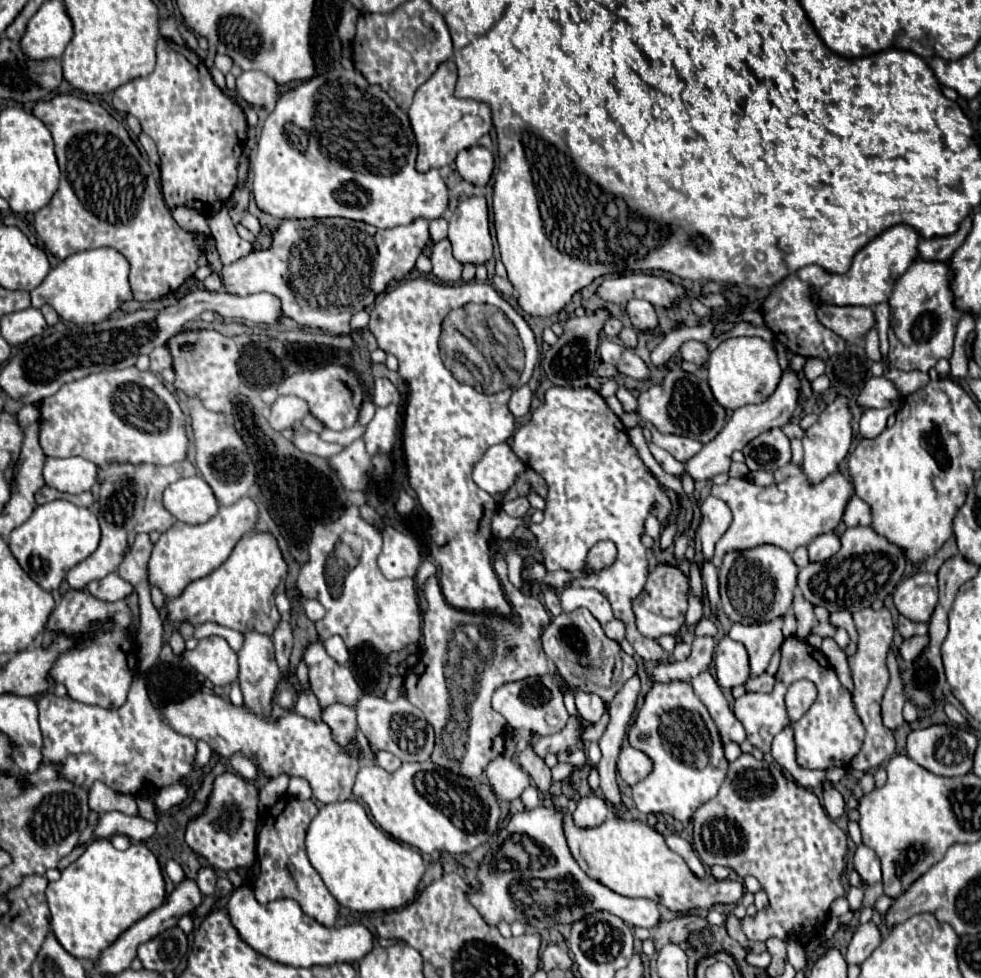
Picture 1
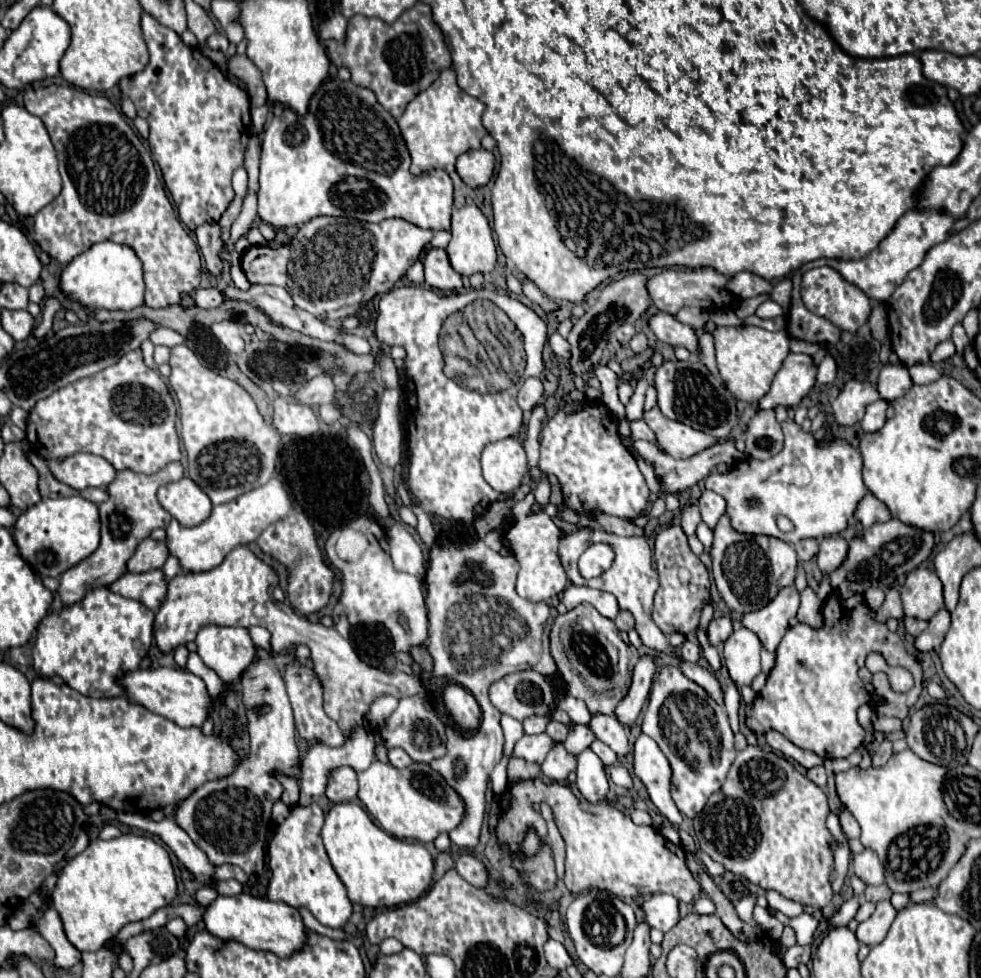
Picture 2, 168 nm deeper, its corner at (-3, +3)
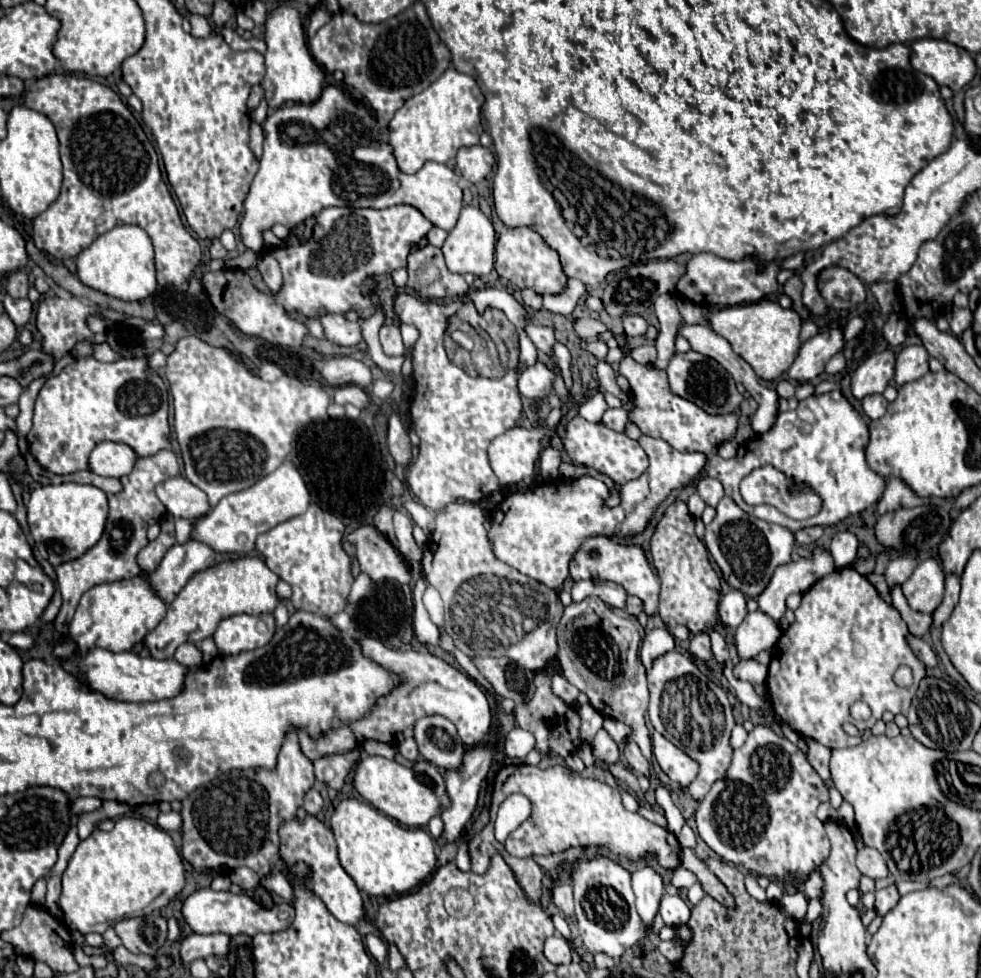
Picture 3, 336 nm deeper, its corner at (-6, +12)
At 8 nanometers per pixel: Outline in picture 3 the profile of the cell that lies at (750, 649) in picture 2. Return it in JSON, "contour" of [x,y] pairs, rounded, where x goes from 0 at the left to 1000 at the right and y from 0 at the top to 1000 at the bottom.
{"contour":[[[775,623],[762,627],[748,647],[752,670],[756,674],[769,674],[769,670],[773,670],[775,666],[787,664],[795,649],[797,645],[793,643],[793,637],[783,627]]]}

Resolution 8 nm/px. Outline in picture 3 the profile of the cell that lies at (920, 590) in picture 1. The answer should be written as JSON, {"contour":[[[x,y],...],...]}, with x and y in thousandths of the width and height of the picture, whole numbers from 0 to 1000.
{"contour":[[[952,572],[940,574],[930,590],[919,598],[926,619],[938,627],[950,627],[960,615],[962,590],[962,582]]]}

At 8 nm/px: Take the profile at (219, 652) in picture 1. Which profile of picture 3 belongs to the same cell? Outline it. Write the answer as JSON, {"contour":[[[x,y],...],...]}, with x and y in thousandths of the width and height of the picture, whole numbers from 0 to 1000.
{"contour":[[[277,627],[267,629],[236,629],[224,635],[218,645],[218,657],[226,670],[241,670],[271,660],[281,643]]]}

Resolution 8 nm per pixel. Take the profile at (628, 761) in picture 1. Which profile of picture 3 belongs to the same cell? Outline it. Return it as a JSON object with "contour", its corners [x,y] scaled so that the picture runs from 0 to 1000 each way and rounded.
{"contour":[[[669,747],[665,749],[665,770],[673,786],[693,803],[703,803],[712,792],[712,778],[703,776],[695,766]]]}

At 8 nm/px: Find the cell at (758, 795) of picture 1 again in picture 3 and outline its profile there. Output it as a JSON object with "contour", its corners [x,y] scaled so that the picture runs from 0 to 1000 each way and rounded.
{"contour":[[[771,741],[767,747],[762,747],[760,760],[748,768],[740,792],[732,797],[714,819],[709,829],[709,844],[714,856],[740,882],[756,884],[762,891],[783,899],[815,903],[822,895],[834,889],[846,872],[846,860],[842,856],[840,844],[832,835],[832,827],[838,819],[844,819],[844,807],[815,764],[789,749],[785,743]]]}

